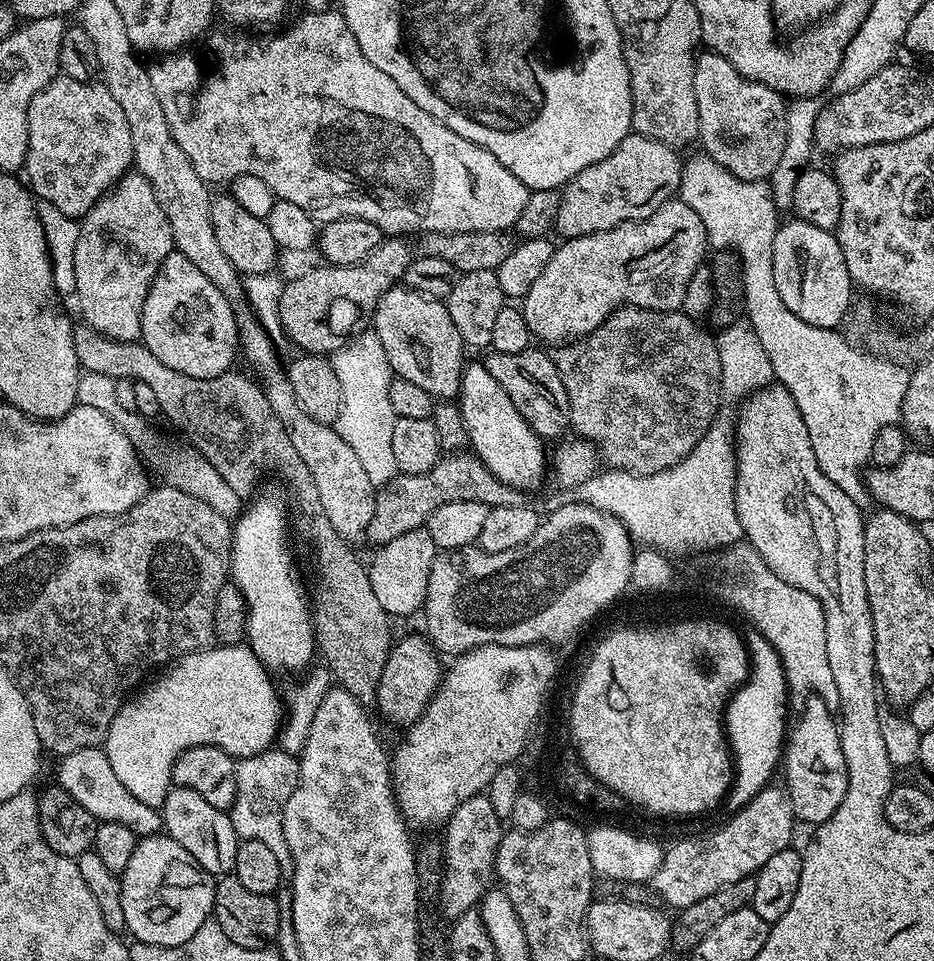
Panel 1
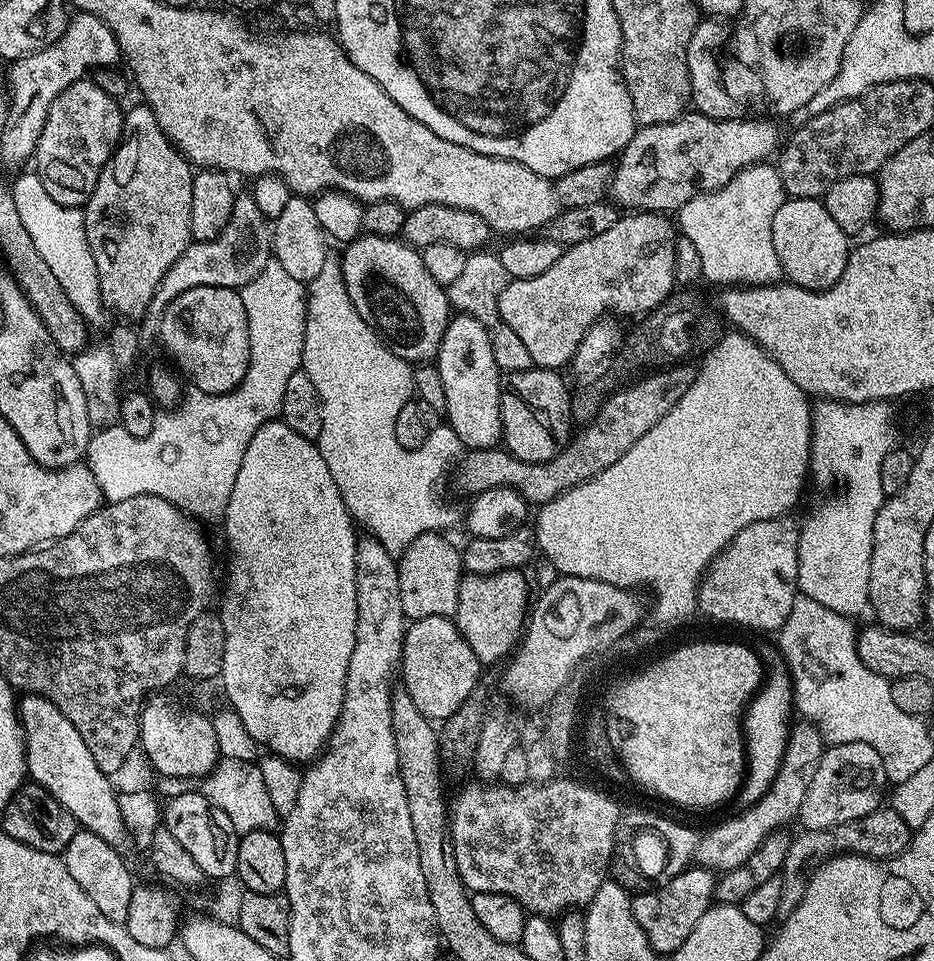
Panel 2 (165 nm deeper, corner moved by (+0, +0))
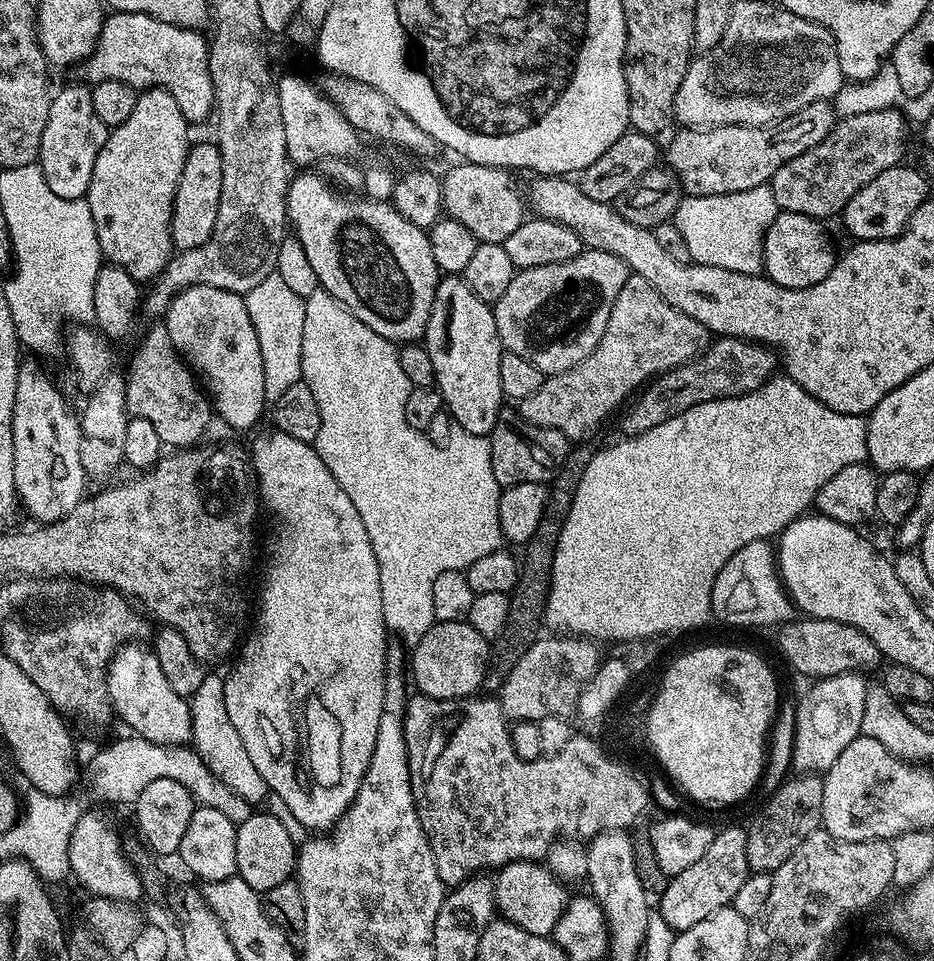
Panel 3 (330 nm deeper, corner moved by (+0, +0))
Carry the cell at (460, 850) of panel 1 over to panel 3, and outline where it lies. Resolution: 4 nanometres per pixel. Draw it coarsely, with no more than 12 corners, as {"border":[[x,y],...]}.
{"border":[[592,638],[536,640],[499,690],[512,722],[571,717],[600,668]]}

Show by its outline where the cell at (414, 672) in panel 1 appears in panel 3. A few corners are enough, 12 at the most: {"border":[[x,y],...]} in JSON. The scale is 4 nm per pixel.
{"border":[[467,619],[415,641],[410,680],[421,696],[481,691],[490,642]]}

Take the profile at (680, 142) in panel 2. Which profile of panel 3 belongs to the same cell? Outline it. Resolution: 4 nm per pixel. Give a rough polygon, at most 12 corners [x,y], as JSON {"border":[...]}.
{"border":[[819,100],[762,128],[679,129],[667,167],[689,196],[768,184],[836,125]]}

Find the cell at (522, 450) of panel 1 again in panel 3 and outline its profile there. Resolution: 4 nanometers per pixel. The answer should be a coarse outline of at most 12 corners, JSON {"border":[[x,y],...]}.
{"border":[[459,275],[436,287],[422,343],[455,427],[500,419],[493,305]]}

